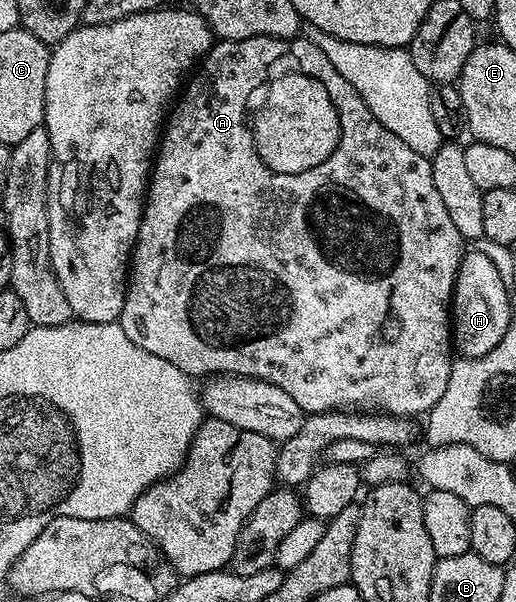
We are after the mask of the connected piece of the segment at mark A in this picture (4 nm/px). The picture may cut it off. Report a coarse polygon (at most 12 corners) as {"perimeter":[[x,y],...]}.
{"perimeter":[[304,36],[209,47],[119,325],[428,415],[463,253]]}

